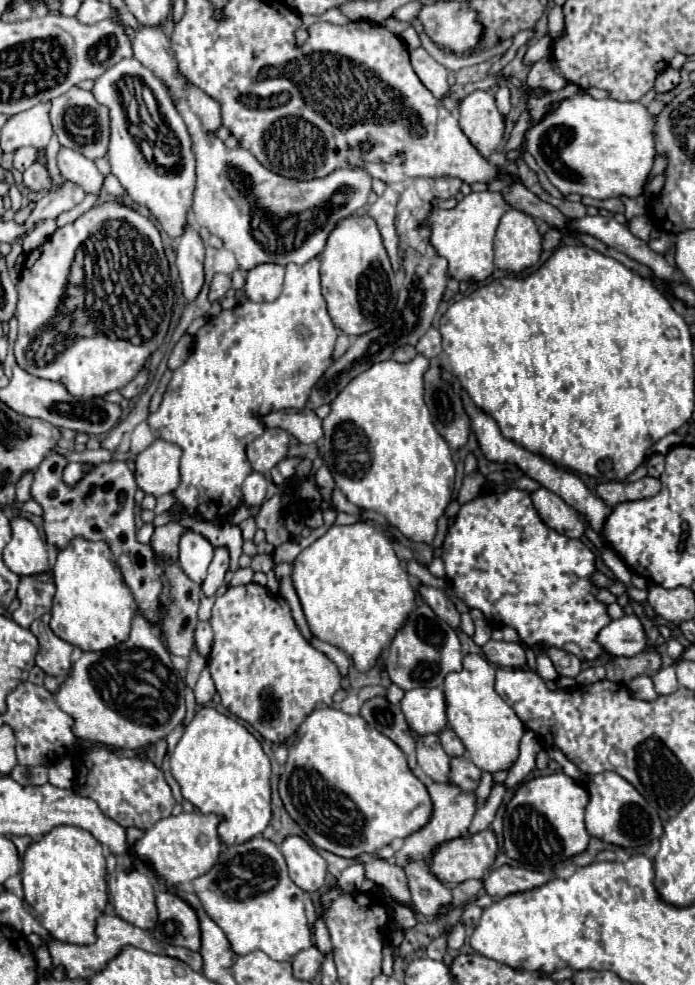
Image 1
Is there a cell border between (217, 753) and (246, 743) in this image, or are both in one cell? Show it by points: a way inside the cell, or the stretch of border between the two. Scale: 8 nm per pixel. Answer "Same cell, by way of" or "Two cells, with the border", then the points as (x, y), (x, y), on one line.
Same cell, by way of (232, 738)

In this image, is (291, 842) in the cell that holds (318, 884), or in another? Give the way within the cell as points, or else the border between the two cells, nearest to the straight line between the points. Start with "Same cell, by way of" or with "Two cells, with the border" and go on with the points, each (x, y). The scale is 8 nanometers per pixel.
Same cell, by way of (303, 853)

